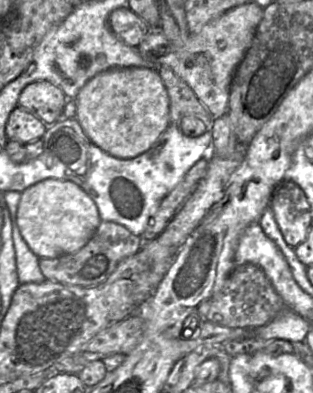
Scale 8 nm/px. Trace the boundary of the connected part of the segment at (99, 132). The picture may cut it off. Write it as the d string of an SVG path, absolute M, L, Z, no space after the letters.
M127 67L101 72L89 80L75 99L76 120L89 140L107 154L132 159L149 150L170 124L169 96L155 68Z

